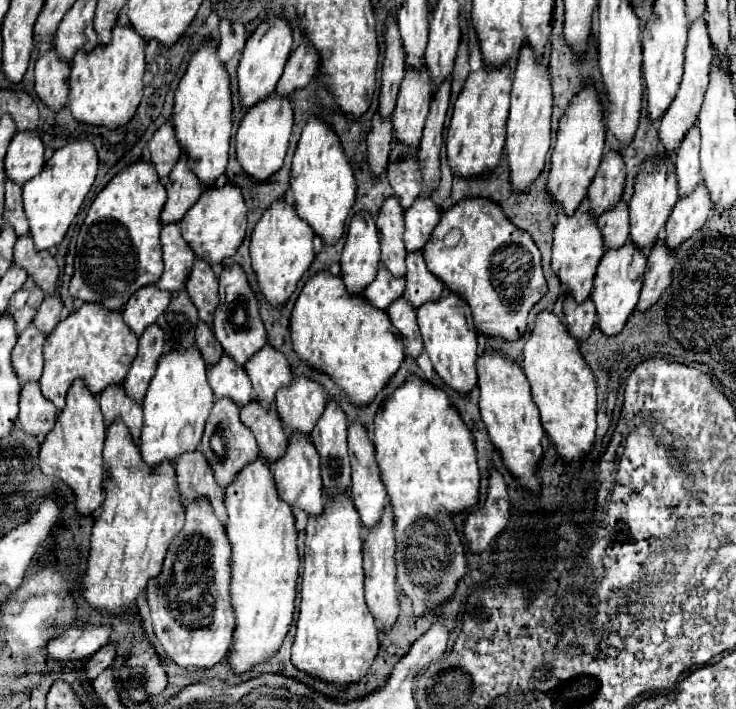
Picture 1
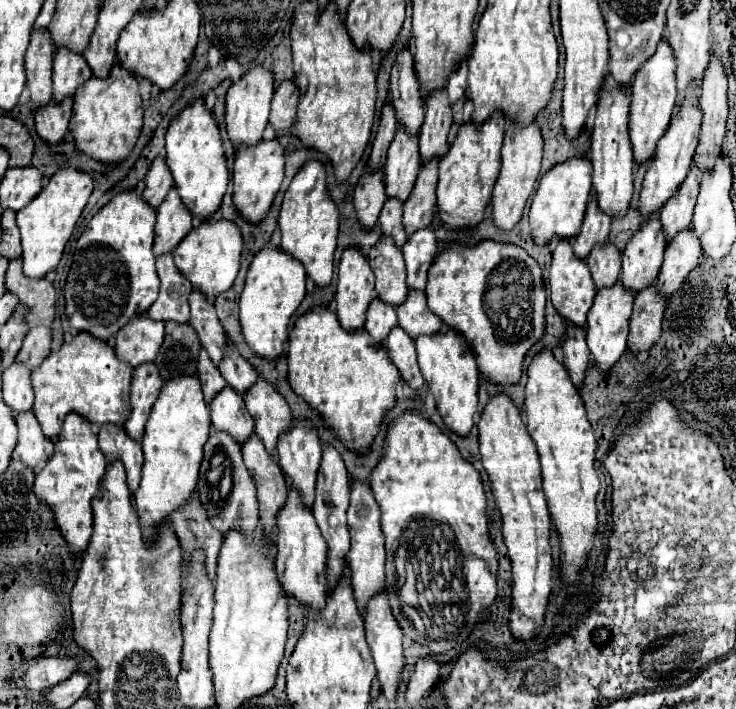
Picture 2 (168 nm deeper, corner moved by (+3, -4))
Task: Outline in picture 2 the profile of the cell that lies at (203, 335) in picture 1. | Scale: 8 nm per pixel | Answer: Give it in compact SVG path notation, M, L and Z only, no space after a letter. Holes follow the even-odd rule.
M201 350L199 354L199 364L197 364L197 376L205 394L205 402L209 404L213 400L213 396L217 392L221 392L221 388L225 388L225 380L219 372L217 366L213 366L213 362L209 360L209 356L205 354L205 350Z

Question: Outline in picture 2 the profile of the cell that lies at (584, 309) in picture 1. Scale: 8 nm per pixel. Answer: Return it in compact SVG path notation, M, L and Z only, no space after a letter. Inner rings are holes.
M567 326L567 338L563 342L563 366L567 368L569 378L577 386L577 390L583 384L589 364L591 364L591 352L585 342L585 328Z

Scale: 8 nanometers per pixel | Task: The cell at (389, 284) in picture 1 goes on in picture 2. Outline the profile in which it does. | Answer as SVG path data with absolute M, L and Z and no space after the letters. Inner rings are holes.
M375 298L369 304L367 322L365 322L365 330L371 334L373 342L375 344L385 344L385 336L389 336L389 332L395 326L397 326L397 312L395 312L395 308Z

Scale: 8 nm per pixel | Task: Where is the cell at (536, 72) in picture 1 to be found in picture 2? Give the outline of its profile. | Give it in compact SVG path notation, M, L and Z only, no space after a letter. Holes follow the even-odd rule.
M507 120L507 132L501 150L501 174L493 188L491 198L491 218L499 230L511 230L523 216L525 204L535 190L535 182L541 170L541 154L543 154L543 138L539 126L533 122L527 128L517 126L515 122Z

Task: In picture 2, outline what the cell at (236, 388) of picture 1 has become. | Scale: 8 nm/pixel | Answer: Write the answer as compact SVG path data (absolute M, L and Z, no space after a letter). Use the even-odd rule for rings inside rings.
M223 388L211 402L211 424L219 432L227 432L239 444L245 444L253 434L253 420L233 388Z

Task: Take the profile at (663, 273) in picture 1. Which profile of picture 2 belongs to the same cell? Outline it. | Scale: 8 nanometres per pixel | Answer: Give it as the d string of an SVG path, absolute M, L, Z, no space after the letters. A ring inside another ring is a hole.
M655 286L635 296L635 306L629 324L629 350L639 362L649 358L649 350L661 336L661 320L665 312L665 300L661 300Z

